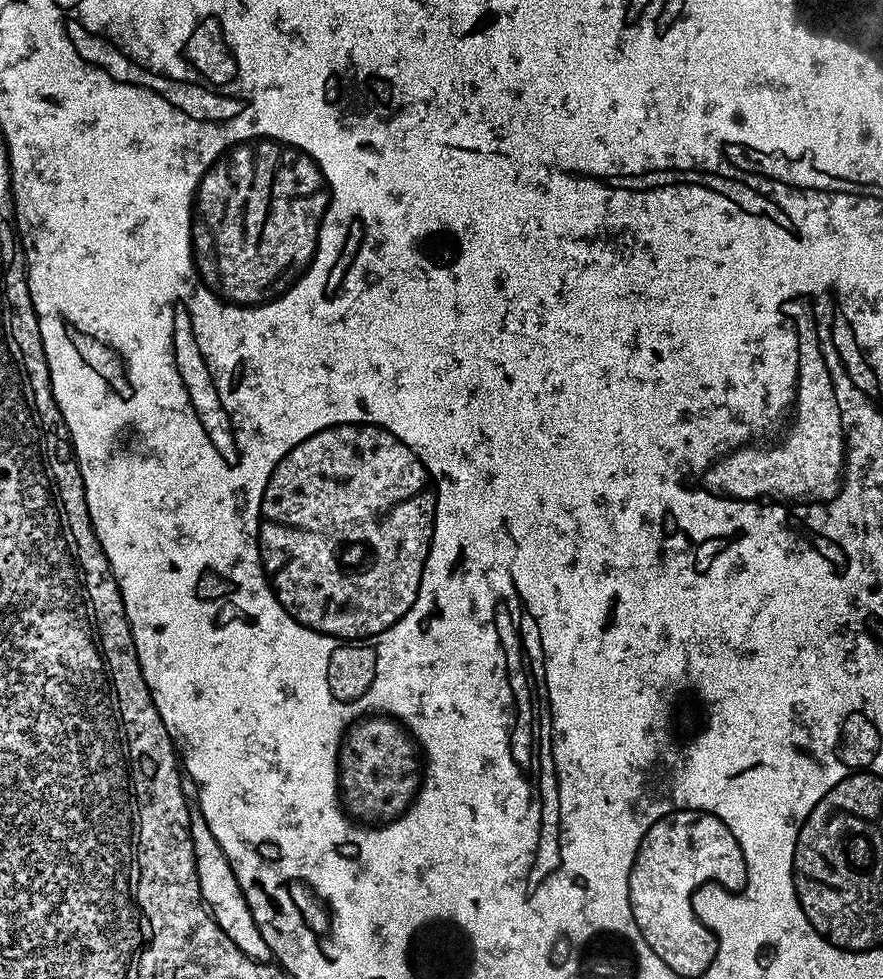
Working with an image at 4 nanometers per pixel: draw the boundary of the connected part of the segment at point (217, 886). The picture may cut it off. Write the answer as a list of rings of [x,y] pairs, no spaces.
[[[199,810],[189,811],[190,826],[192,827],[192,841],[194,842],[194,858],[196,859],[196,869],[198,870],[198,886],[200,887],[200,897],[204,899],[204,906],[212,913],[214,922],[252,960],[268,962],[273,959],[271,950],[266,946],[266,938],[258,930],[254,922],[254,914],[250,914],[250,906],[242,894],[242,886],[238,886],[238,878],[222,850],[218,846],[218,838],[210,834],[210,826],[206,826],[206,818]]]

